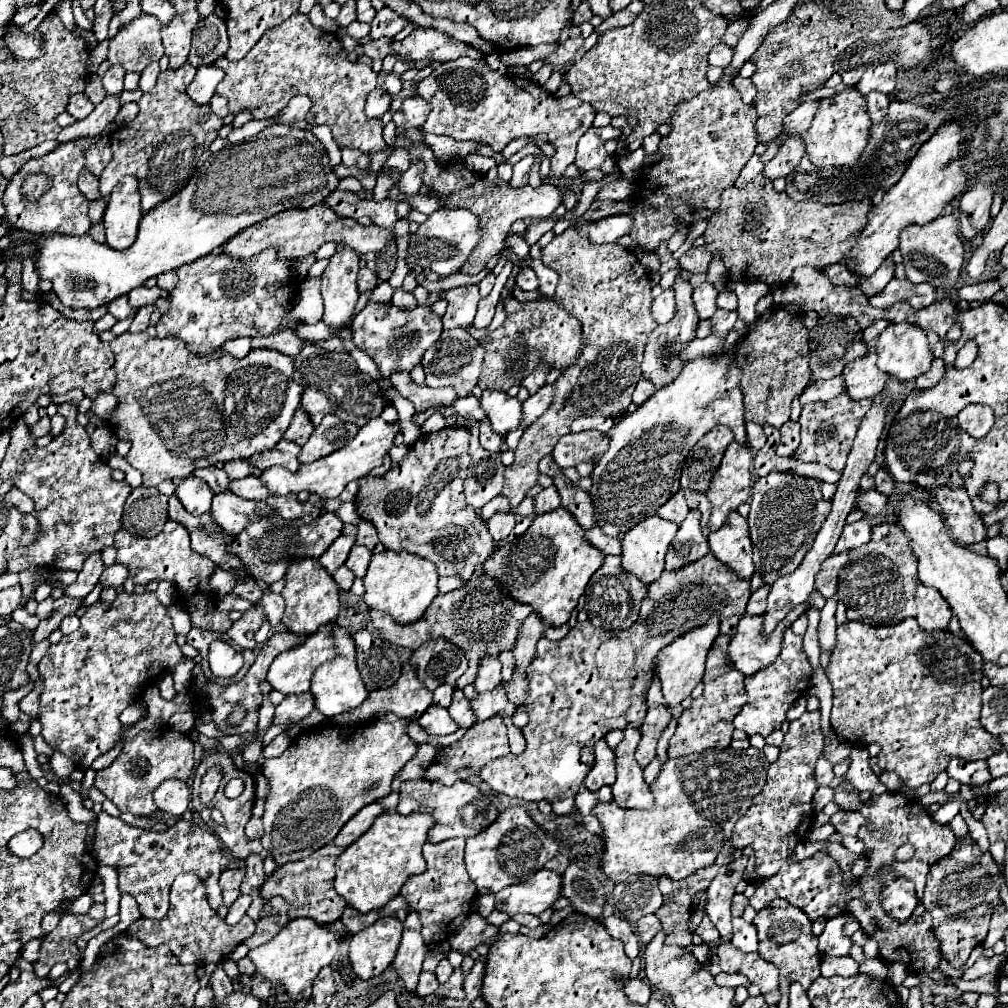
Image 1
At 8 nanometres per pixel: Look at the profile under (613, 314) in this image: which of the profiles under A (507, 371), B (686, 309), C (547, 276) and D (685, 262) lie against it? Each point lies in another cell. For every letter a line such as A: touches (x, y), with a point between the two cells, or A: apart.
A: touches (579, 324)
B: touches (644, 348)
C: touches (555, 272)
D: apart

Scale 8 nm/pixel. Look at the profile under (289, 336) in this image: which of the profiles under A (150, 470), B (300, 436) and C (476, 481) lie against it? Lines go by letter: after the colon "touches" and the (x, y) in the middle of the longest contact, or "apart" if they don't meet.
A: touches (275, 350)
B: apart
C: apart

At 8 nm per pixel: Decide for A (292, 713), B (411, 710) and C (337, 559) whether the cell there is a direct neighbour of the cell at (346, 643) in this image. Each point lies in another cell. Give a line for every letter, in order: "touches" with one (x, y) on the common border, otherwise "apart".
A: touches (313, 699)
B: touches (353, 708)
C: apart

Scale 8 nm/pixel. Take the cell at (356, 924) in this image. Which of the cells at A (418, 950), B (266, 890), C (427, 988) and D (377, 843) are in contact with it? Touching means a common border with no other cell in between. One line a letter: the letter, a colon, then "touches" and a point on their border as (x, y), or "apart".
A: apart
B: touches (342, 912)
C: apart
D: touches (362, 912)

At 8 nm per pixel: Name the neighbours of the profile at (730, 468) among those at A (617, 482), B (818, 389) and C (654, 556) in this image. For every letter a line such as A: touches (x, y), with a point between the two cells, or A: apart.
A: touches (740, 443)
B: apart
C: apart

